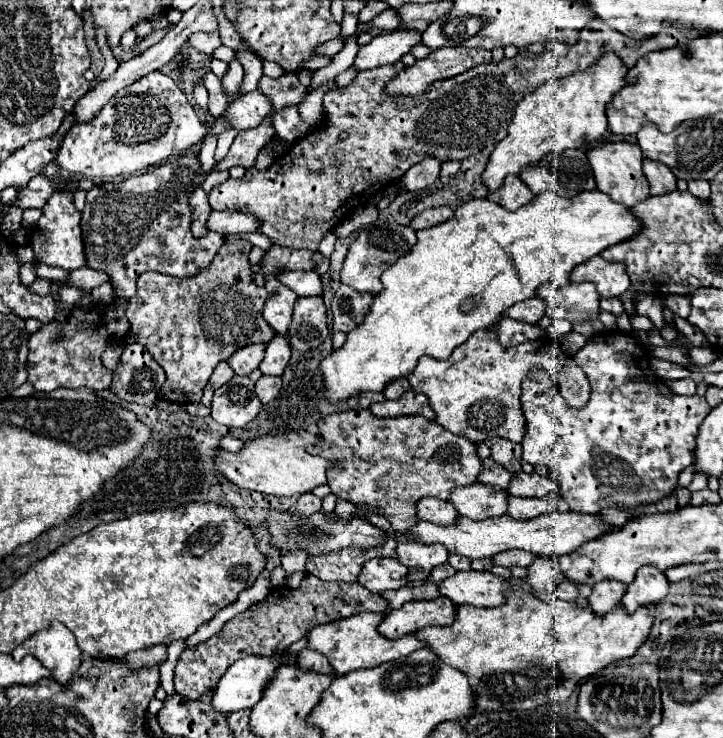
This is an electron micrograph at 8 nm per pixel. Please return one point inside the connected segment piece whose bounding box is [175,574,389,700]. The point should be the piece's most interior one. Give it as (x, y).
(265, 629)

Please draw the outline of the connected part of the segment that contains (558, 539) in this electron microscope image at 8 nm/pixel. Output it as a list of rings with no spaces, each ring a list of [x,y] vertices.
[[[553,512],[545,516],[537,516],[535,520],[511,520],[511,516],[499,516],[499,518],[487,518],[481,522],[473,522],[469,518],[459,518],[455,524],[437,526],[427,520],[417,520],[415,528],[409,528],[401,536],[409,536],[413,540],[419,540],[423,544],[443,544],[451,554],[461,554],[471,560],[477,558],[493,558],[499,552],[521,548],[535,552],[537,556],[563,556],[567,552],[573,552],[583,542],[593,540],[595,536],[611,530],[611,526],[597,520],[593,514],[575,514],[575,512]]]

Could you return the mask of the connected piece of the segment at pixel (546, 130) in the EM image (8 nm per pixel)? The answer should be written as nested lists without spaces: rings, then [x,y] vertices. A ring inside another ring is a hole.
[[[603,56],[599,64],[593,64],[587,70],[589,72],[577,72],[565,78],[549,80],[517,104],[507,136],[495,146],[481,174],[481,180],[489,192],[499,190],[505,176],[519,176],[523,168],[539,164],[539,160],[551,152],[563,152],[571,148],[589,150],[591,144],[603,138],[607,132],[605,106],[625,84],[627,68],[619,64],[617,56]]]

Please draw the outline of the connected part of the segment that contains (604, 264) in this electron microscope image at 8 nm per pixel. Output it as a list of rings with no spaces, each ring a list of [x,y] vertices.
[[[593,256],[587,262],[579,264],[571,272],[571,282],[593,282],[599,296],[621,296],[629,290],[631,280],[627,278],[625,264],[609,262],[603,256]]]

